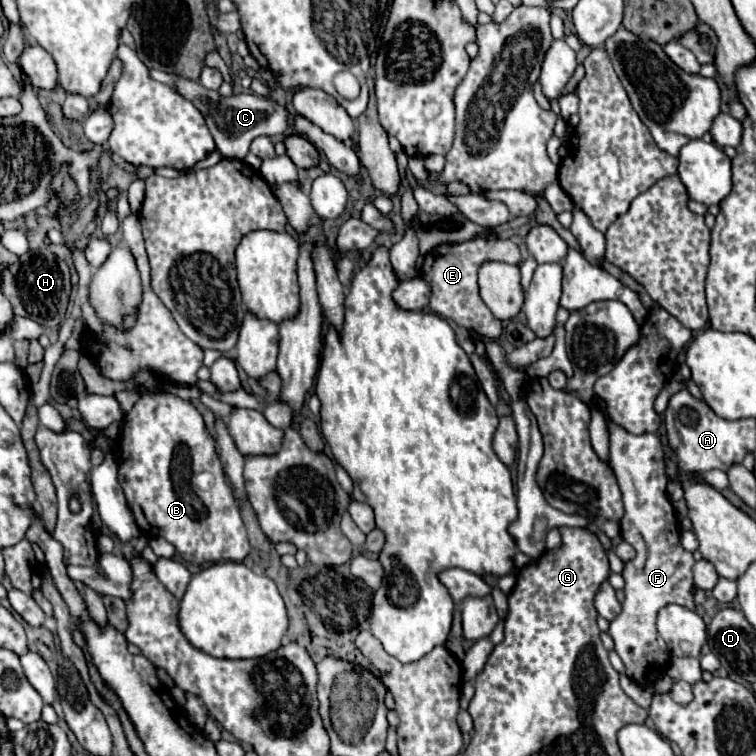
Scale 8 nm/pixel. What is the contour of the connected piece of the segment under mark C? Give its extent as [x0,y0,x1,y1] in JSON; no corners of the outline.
[172,75,288,159]

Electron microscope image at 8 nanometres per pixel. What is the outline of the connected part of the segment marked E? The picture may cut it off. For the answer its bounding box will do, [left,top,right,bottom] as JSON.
[420,237,520,339]

